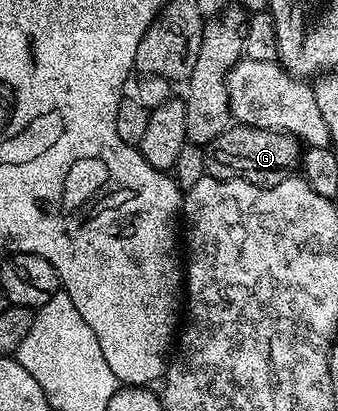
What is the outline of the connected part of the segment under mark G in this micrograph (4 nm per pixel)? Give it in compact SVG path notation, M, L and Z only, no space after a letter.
M234 123L205 148L205 170L217 180L246 180L255 186L270 188L279 186L279 182L300 169L302 155L303 145L296 136Z

